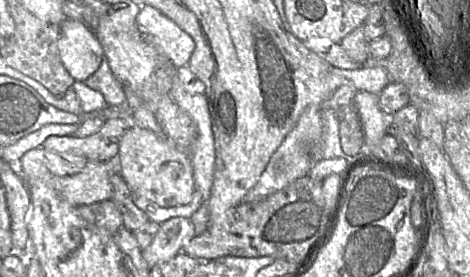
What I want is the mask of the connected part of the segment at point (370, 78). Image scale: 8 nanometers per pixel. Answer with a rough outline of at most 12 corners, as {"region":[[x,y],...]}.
{"region":[[384,62],[330,71],[358,91],[379,95],[389,84]]}

